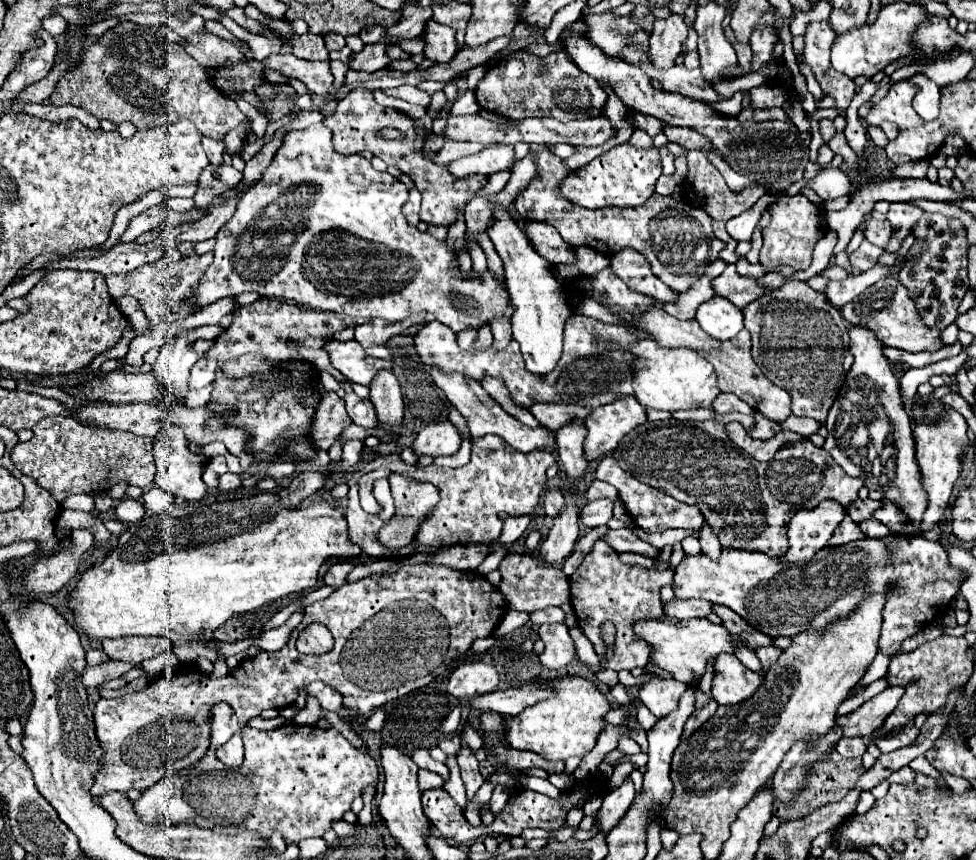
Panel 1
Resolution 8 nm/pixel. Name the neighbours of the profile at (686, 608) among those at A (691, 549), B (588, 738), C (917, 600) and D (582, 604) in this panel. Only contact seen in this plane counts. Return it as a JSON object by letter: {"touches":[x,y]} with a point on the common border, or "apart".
{"A":"apart","B":"apart","C":{"touches":[695,598]},"D":{"touches":[663,609]}}

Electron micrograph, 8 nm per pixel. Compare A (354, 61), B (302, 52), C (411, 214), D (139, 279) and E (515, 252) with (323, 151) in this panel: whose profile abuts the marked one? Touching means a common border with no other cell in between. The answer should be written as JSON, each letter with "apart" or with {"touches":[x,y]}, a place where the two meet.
{"A":"apart","B":"apart","C":{"touches":[403,214]},"D":{"touches":[199,280]},"E":{"touches":[510,301]}}

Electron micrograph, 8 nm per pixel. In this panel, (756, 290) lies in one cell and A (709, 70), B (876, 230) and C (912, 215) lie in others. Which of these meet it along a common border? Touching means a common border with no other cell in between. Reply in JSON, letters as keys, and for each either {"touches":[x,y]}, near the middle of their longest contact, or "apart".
{"A":"apart","B":"apart","C":"apart"}

